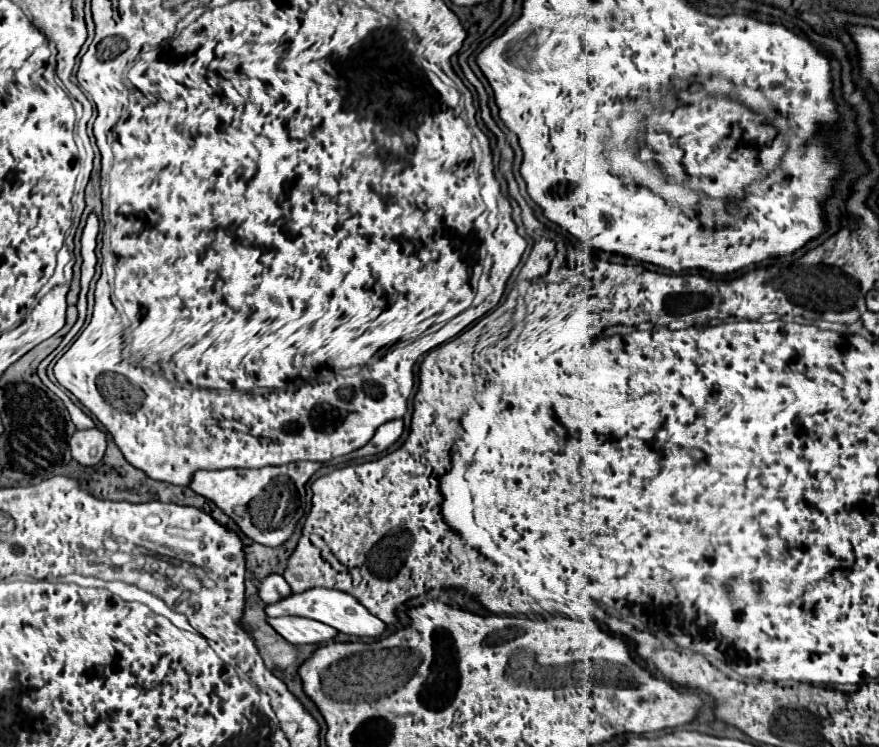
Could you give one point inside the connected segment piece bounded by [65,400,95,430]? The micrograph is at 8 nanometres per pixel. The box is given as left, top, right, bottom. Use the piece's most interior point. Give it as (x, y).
(82, 420)

